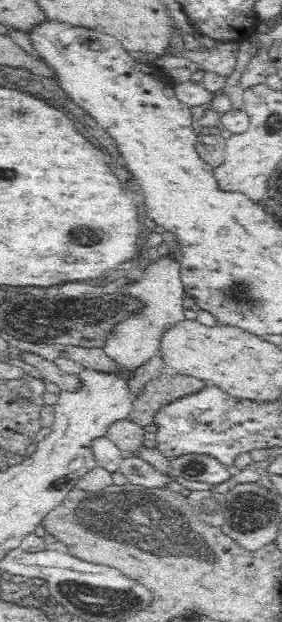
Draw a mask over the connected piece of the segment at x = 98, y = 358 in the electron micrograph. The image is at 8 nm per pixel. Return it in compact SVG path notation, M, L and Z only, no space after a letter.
M103 346L70 347L65 350L64 355L78 362L86 371L114 374L120 376L120 379L126 382L134 380L134 376L136 376L136 368L117 363L114 358L108 356Z

